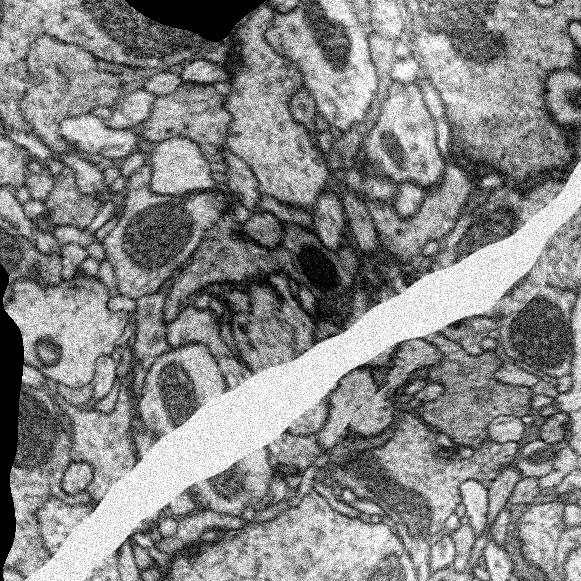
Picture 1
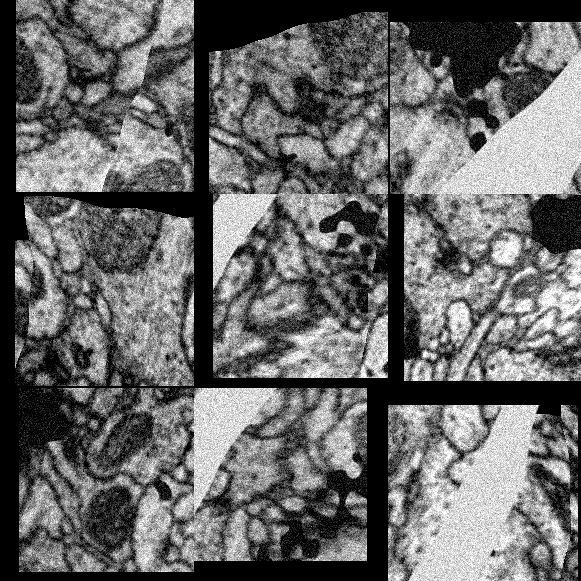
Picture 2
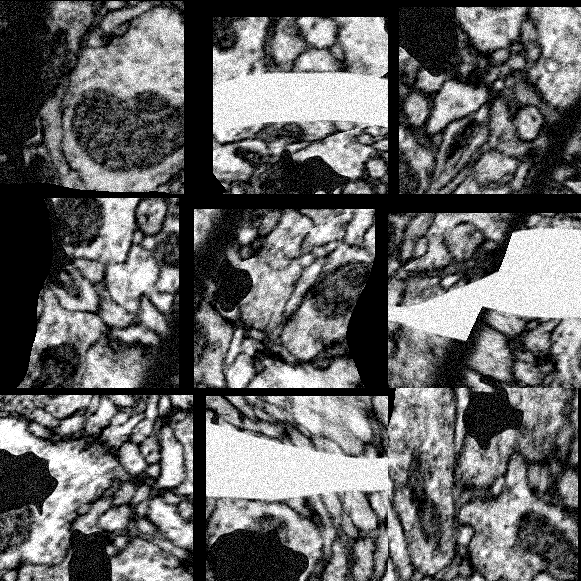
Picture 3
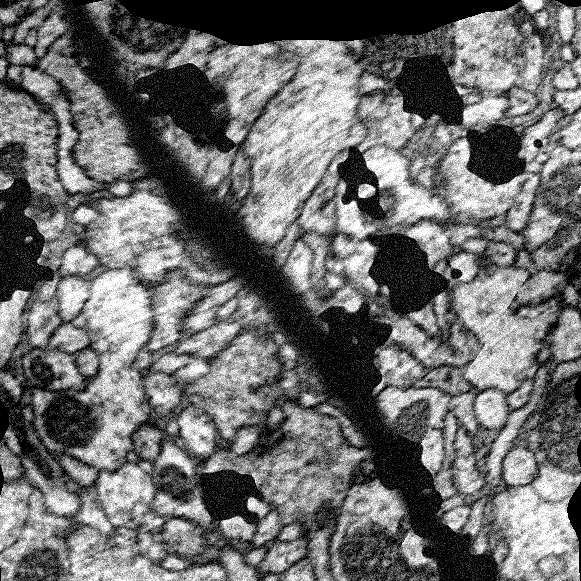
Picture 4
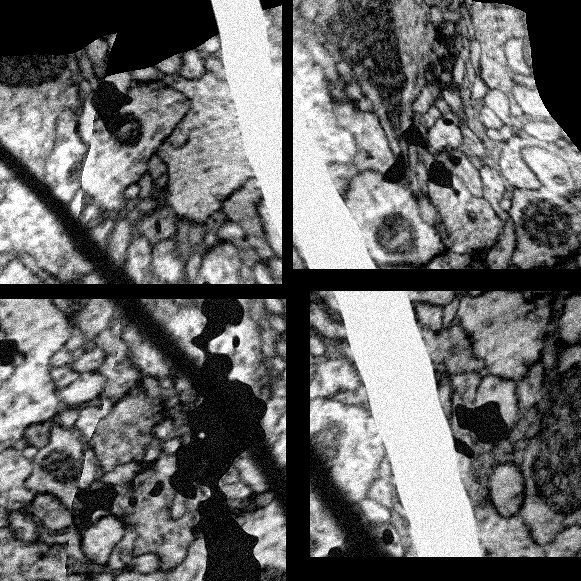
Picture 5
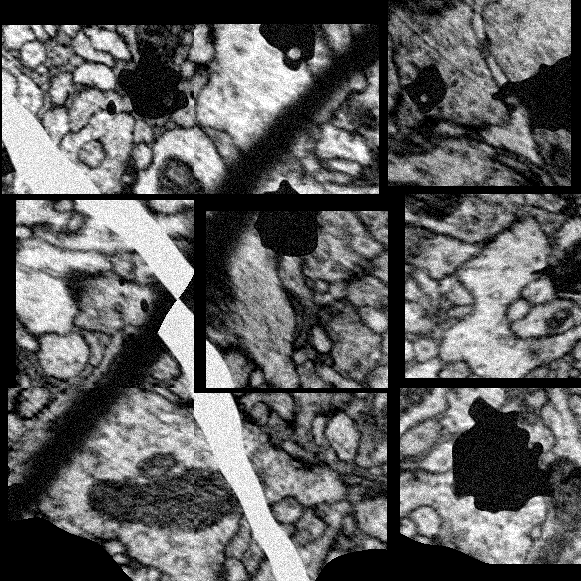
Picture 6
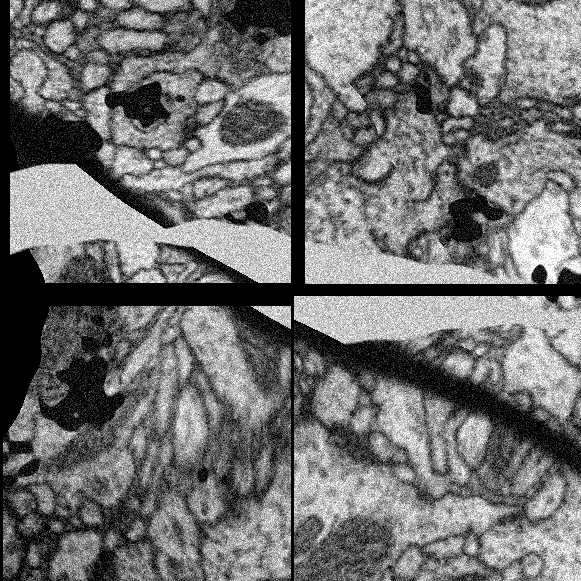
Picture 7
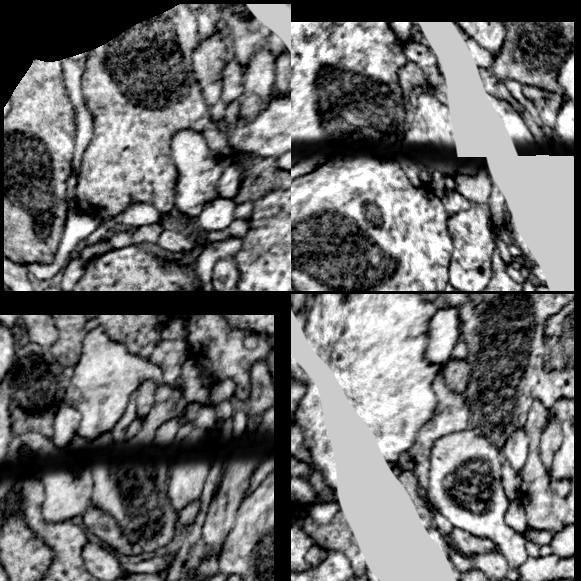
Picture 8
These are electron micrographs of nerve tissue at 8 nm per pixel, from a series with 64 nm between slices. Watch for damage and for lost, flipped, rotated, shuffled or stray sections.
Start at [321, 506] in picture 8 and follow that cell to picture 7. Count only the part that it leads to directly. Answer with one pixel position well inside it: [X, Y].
[367, 135]

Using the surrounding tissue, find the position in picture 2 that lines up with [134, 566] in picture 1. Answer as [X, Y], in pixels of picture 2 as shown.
[240, 534]

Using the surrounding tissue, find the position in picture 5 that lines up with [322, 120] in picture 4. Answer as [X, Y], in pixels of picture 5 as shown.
[222, 145]

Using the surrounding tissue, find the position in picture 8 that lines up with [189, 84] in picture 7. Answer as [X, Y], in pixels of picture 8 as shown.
[536, 424]

